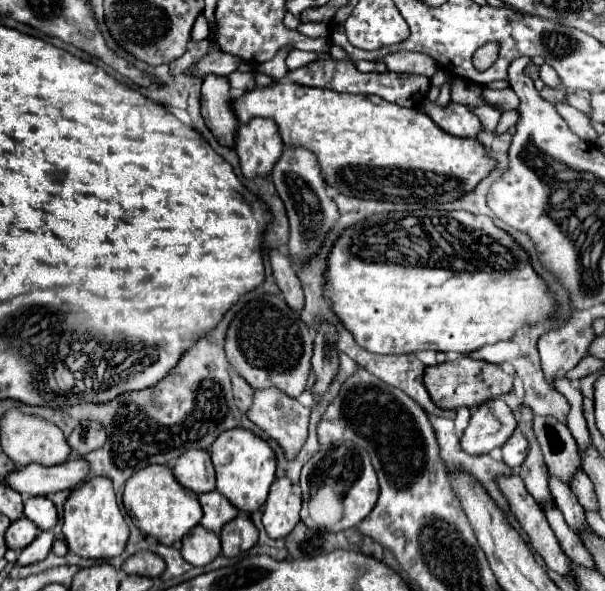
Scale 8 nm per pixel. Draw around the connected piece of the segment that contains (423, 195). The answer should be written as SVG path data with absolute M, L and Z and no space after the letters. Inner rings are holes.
M283 47L272 60L258 65L258 71L270 75L274 81L268 87L256 87L236 97L232 101L232 111L238 123L248 123L254 117L274 119L284 145L304 147L316 155L328 187L338 189L342 195L360 199L390 203L448 203L474 189L494 167L494 159L488 157L488 151L476 139L458 141L456 137L446 137L428 115L418 113L416 109L388 103L378 95L336 93L282 81L288 70L285 60L292 50L293 47Z

